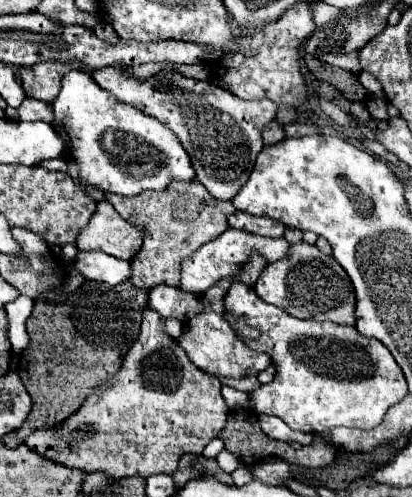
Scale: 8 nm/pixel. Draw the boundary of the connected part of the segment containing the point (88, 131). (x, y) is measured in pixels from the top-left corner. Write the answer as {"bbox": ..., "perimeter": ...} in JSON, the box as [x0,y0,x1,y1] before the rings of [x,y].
{"bbox":[52,72,196,196],"perimeter":[[[66,72],[52,108],[52,126],[64,138],[68,156],[78,164],[80,180],[102,192],[136,196],[144,190],[164,190],[174,180],[194,180],[196,176],[186,150],[164,124],[134,106],[118,102],[88,72]]]}

